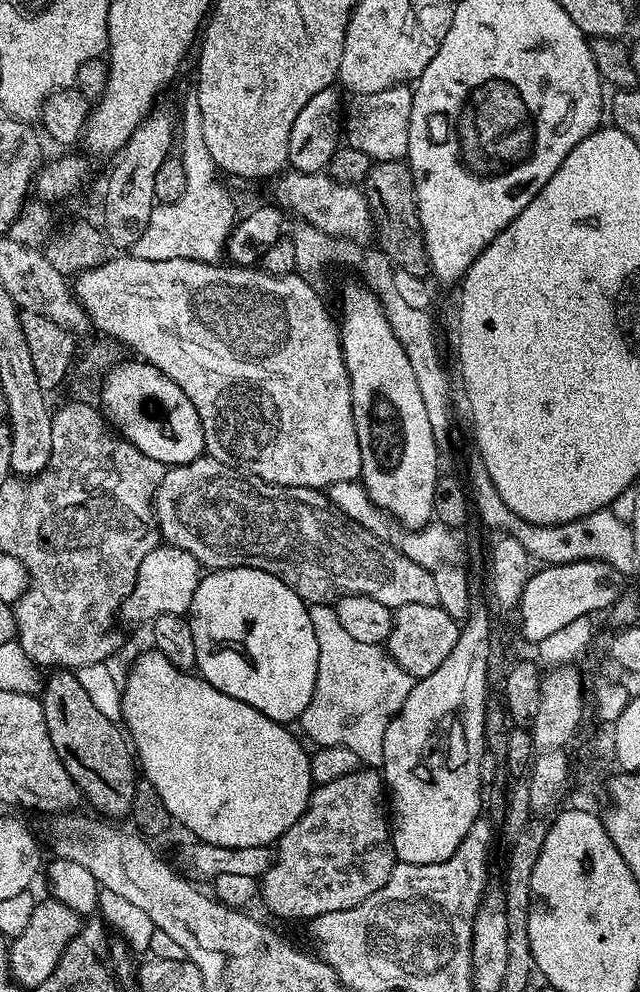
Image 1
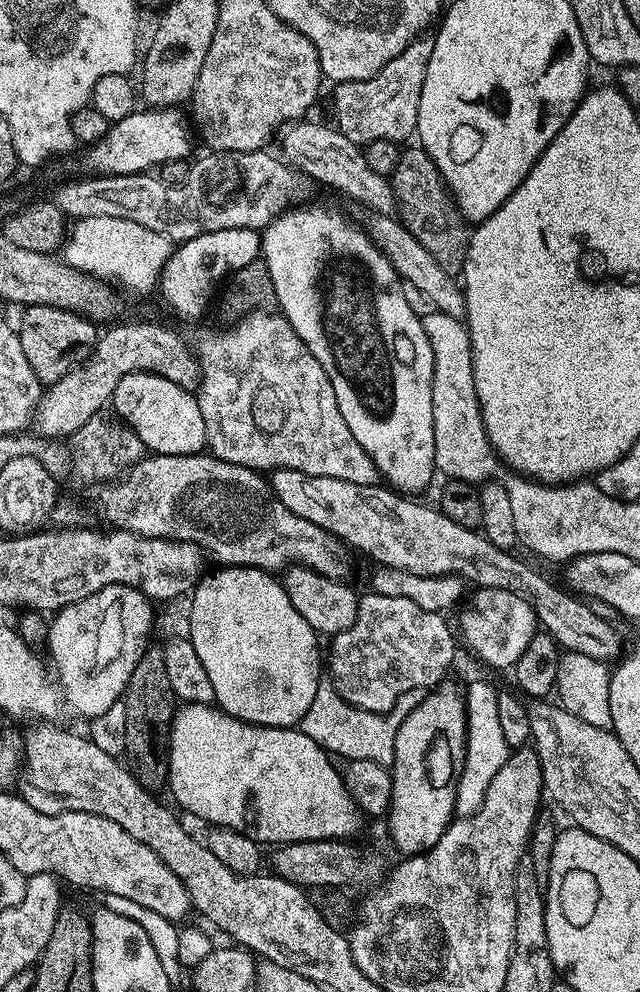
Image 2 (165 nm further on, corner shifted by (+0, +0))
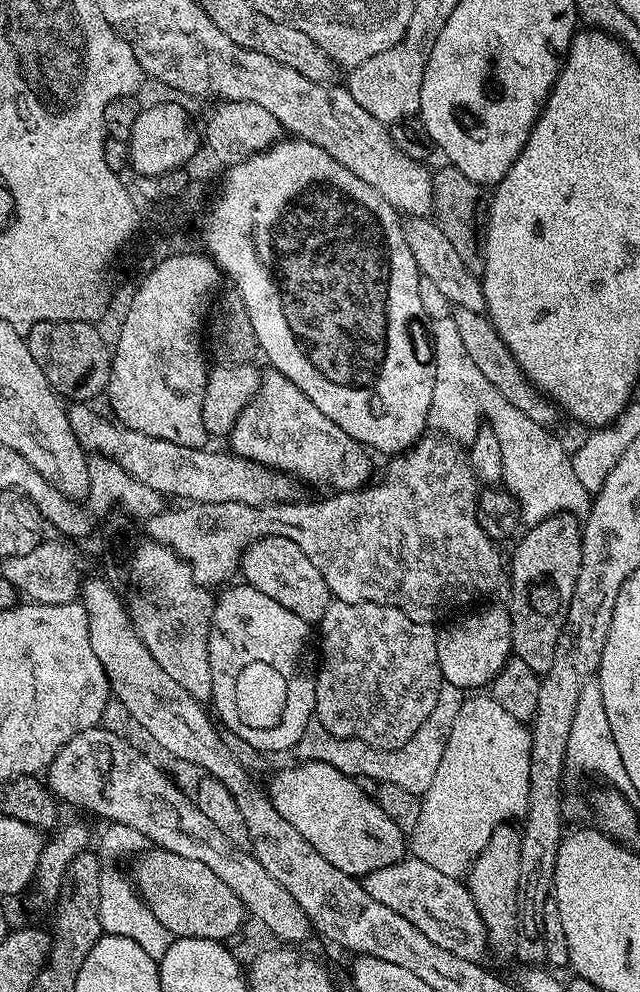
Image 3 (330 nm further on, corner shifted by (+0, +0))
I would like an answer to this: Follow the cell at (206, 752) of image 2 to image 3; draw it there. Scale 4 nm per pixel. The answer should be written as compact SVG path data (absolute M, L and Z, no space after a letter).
M306 760L293 763L293 768L284 768L272 781L266 784L266 793L274 810L330 862L330 866L338 866L346 874L363 878L374 870L382 870L382 866L394 866L394 862L405 859L406 833L398 830L394 822L390 822L390 814L378 806L375 795L363 788L359 779L342 774L342 770L334 770L334 766L326 766L326 762Z

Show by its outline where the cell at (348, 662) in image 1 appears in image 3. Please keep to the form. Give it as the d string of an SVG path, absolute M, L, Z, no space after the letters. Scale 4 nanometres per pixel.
M313 722L306 726L306 730L302 730L302 738L298 738L294 755L300 762L306 760L326 762L326 766L334 766L334 770L342 770L342 774L347 776L363 778L365 781L376 780L375 782L380 784L402 786L410 790L410 794L421 797L434 778L434 770L438 770L440 754L436 750L428 753L412 751L411 747L407 747L393 752L379 752L377 748L371 748L361 740L351 740L330 734L319 722Z

